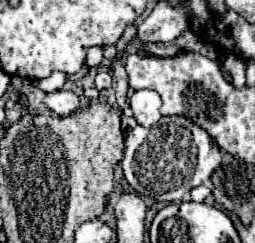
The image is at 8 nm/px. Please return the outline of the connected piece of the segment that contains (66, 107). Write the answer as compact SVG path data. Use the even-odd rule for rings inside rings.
M60 89L60 91L54 91L54 93L48 93L46 99L44 99L46 107L50 107L54 113L58 115L70 115L74 111L80 109L80 95L74 93L74 91L66 91L66 89Z

